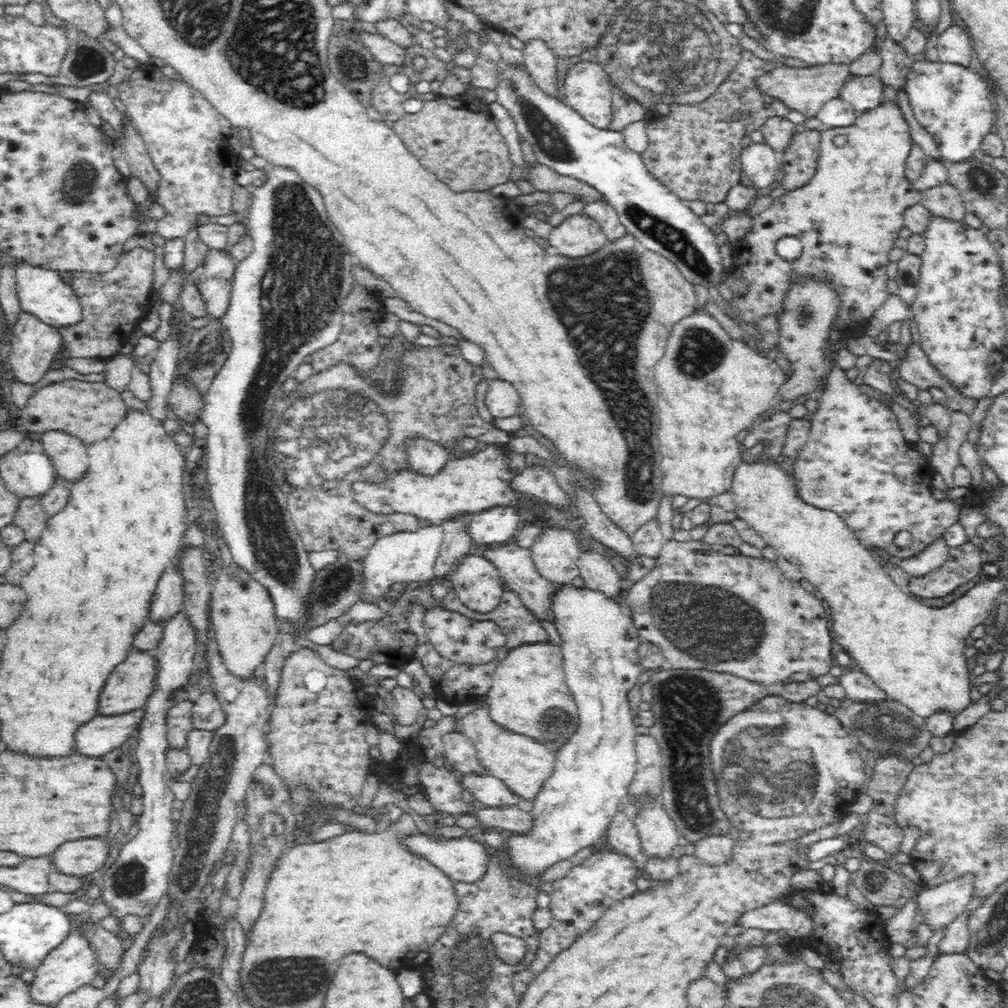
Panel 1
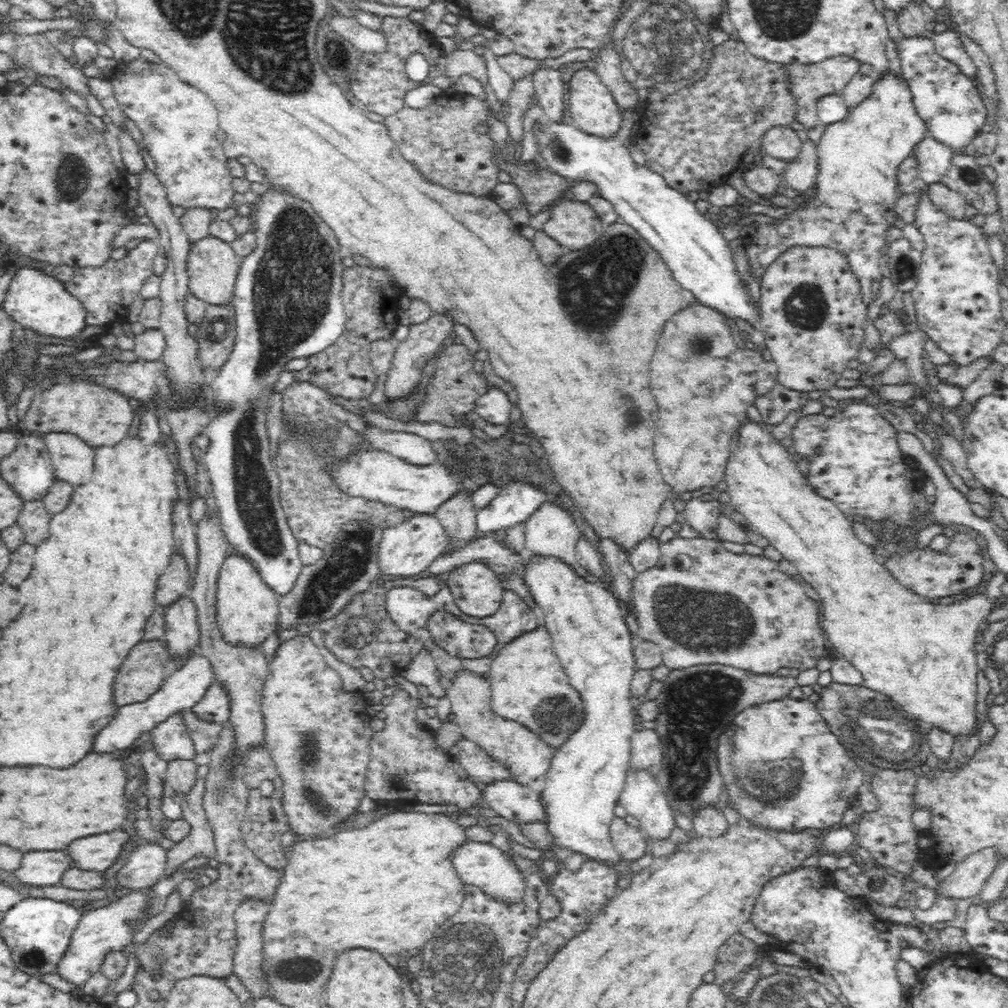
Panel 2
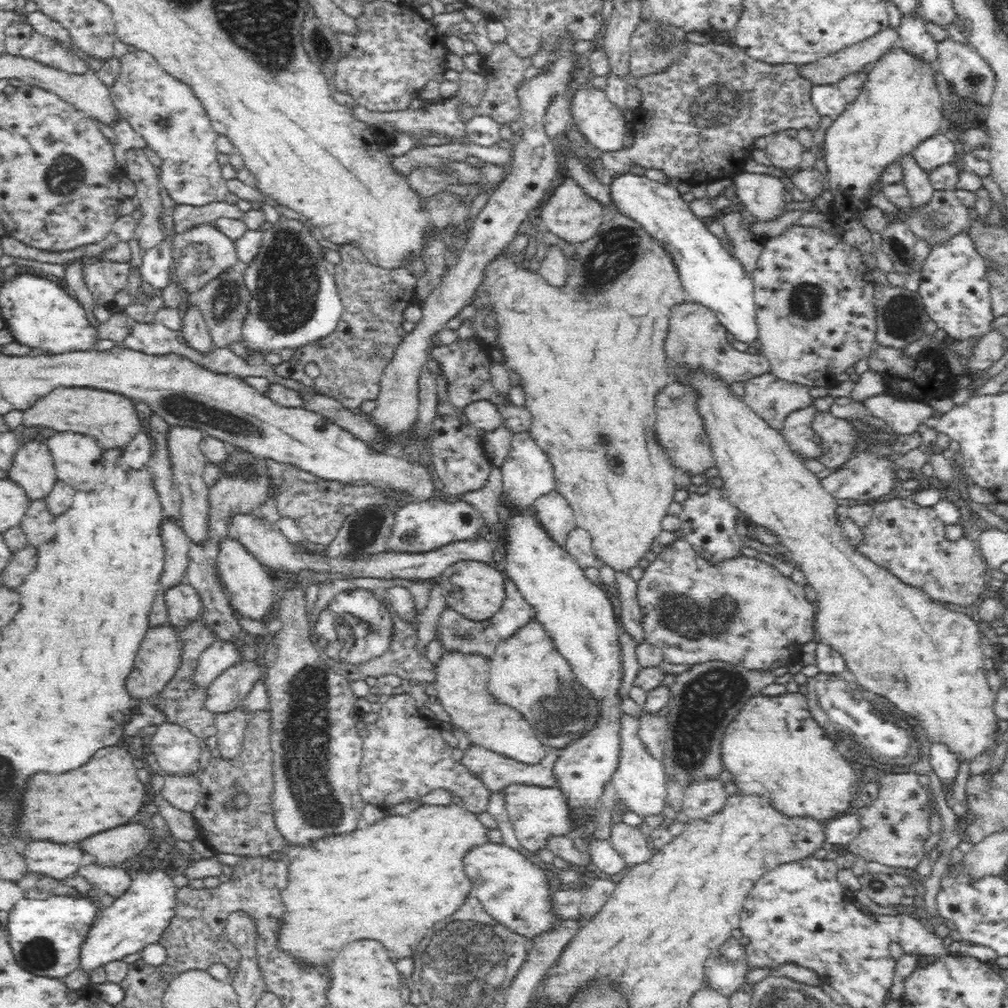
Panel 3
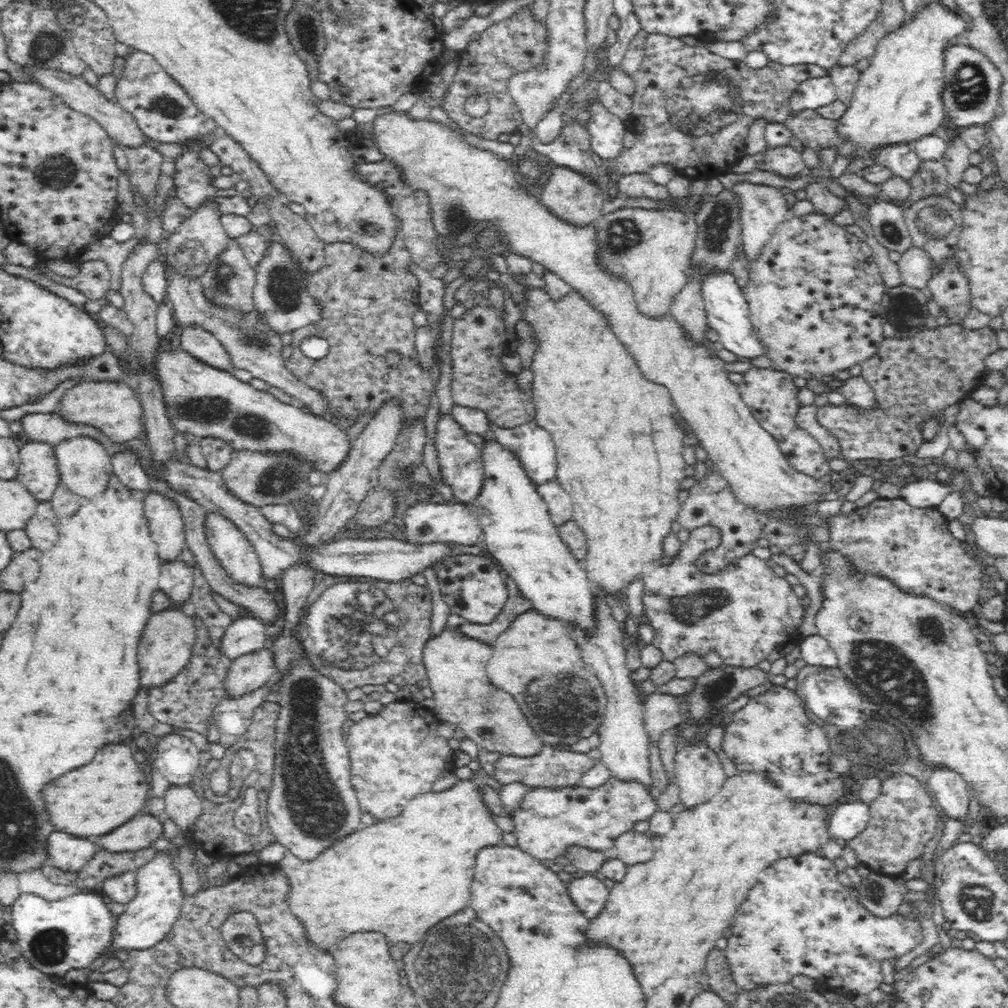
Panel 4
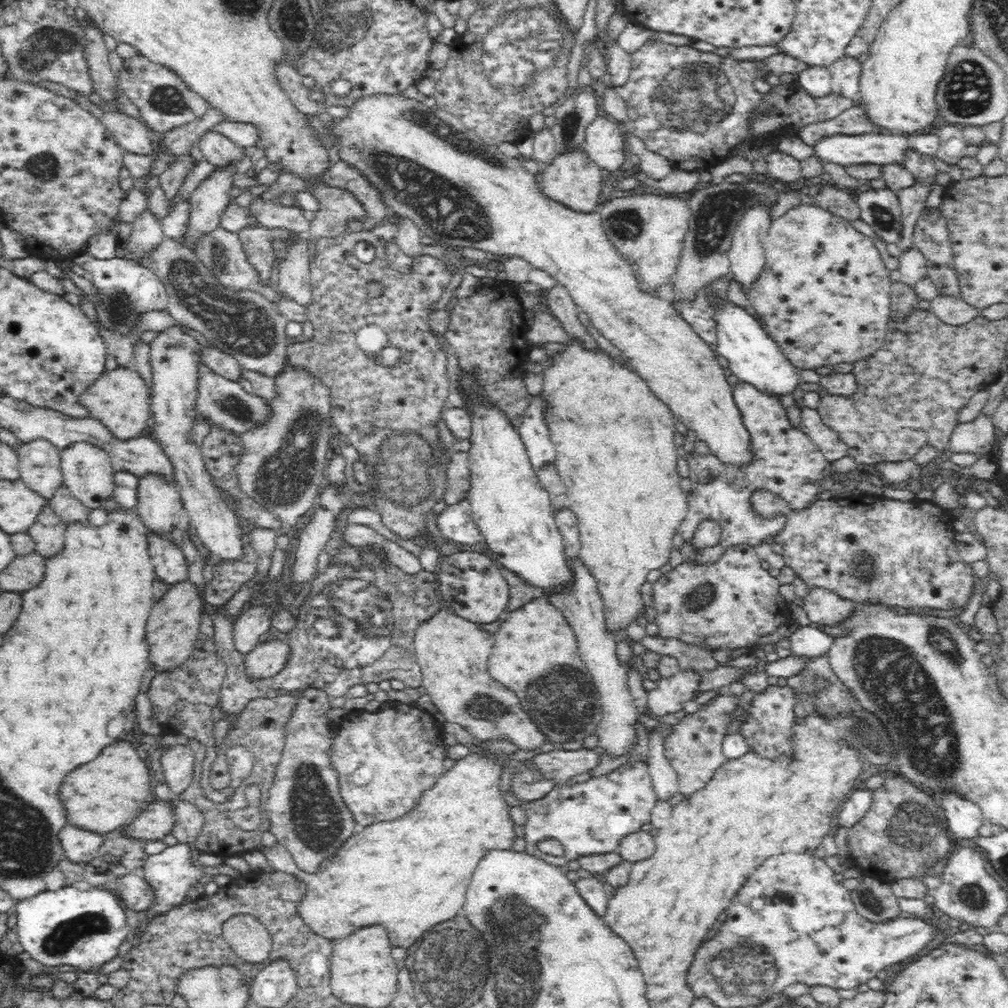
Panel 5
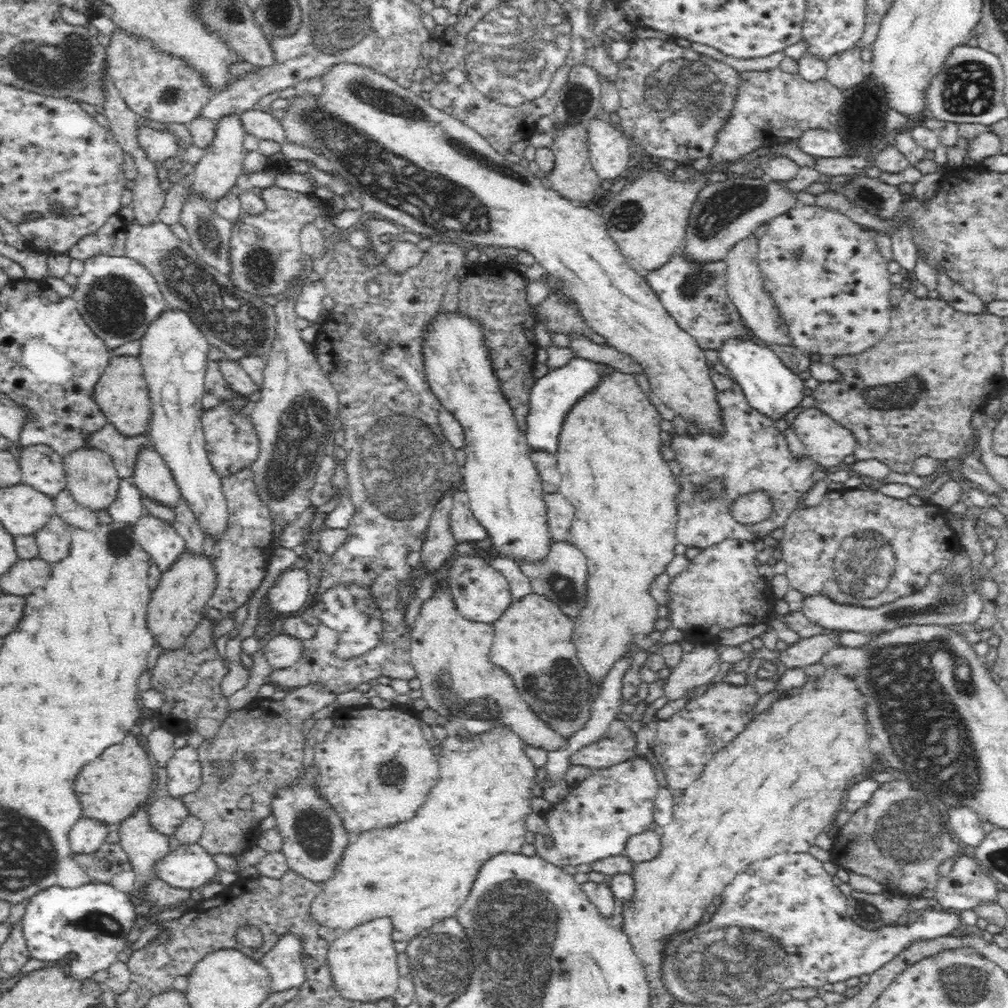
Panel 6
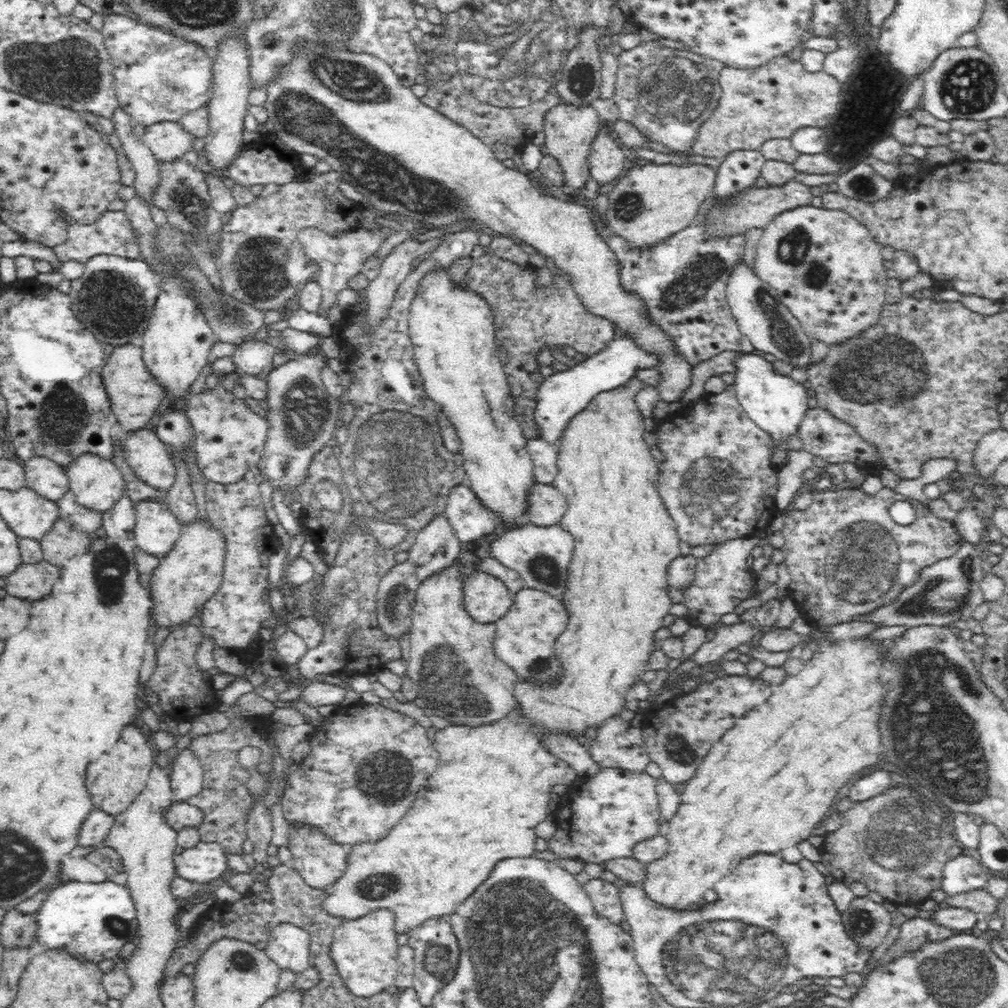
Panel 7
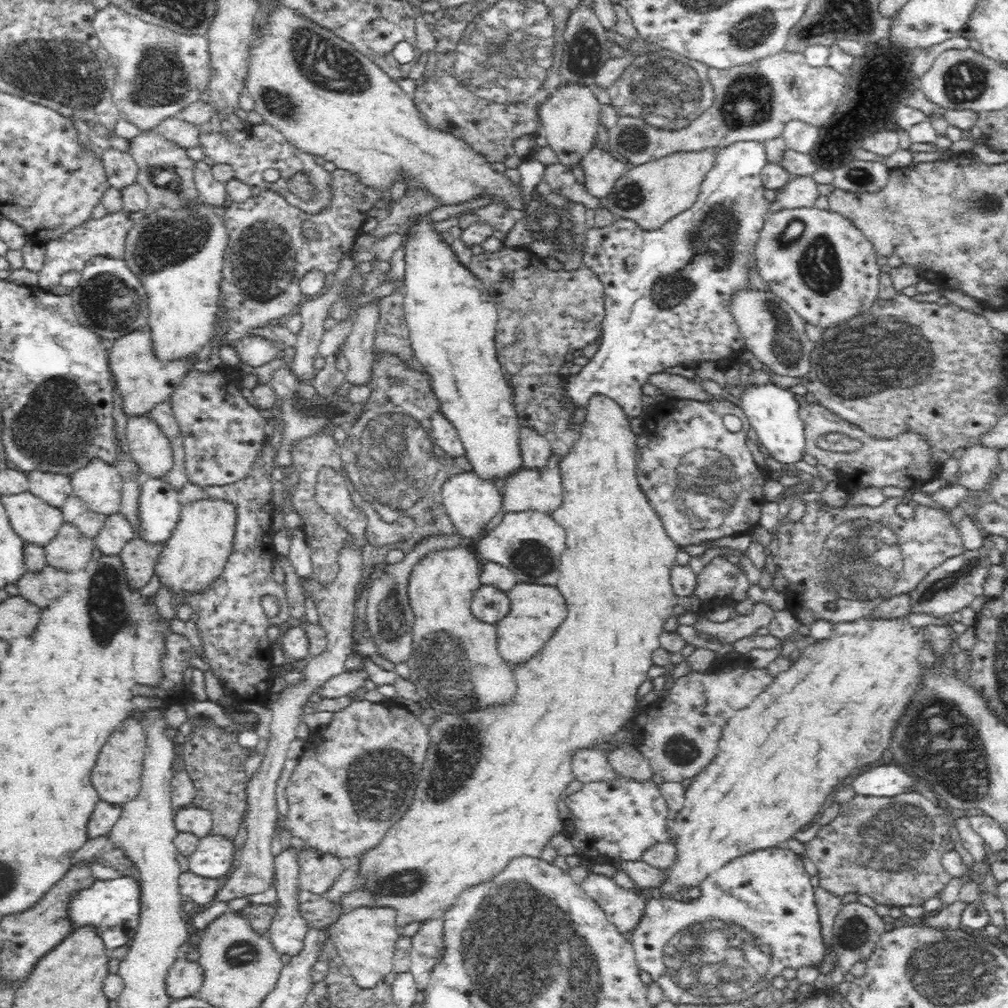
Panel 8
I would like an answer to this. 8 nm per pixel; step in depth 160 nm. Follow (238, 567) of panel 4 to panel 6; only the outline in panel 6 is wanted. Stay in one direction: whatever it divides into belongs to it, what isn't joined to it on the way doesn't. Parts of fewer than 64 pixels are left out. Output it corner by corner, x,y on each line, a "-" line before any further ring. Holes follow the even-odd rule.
164,310
150,323
140,339
139,361
149,388
151,400
150,430
153,448
170,469
181,499
188,504
200,531
212,540
229,532
230,512
221,477
210,464
201,423
202,396
205,392
205,370
208,366
208,341
196,322
181,310

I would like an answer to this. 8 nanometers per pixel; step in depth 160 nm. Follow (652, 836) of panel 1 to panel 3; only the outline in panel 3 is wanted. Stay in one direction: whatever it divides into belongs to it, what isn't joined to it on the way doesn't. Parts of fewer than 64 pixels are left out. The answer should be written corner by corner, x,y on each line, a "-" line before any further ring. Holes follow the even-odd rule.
624,714
622,716
622,754
620,754
620,768
613,777
613,786
618,794
618,803
626,810
648,818
648,816
662,816
666,808
666,779
662,760
656,760
637,737
640,728
640,720
634,716

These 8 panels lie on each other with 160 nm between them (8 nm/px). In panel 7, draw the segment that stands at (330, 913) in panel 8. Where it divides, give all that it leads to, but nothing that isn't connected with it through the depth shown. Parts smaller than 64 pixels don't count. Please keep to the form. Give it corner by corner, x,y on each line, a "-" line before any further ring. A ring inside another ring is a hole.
290,864
274,868
274,874
262,885
266,886
268,894
272,895
270,900
264,900
262,896
256,896
254,892
248,890
236,902
212,904
194,923
193,929
189,933
190,938
188,936
186,939
186,944
182,947
174,947
172,950
171,956
167,958
160,986
166,983
166,980
177,978
182,974
184,966
196,963
209,945
222,938
235,938
253,944
258,950
265,950
267,942
270,940
270,934
278,924
293,924
306,931
309,938
312,939
310,956
312,956
314,966
316,968
326,966
326,964
332,966
332,960
326,954
326,946
331,944
334,930
338,928
342,920
331,917
322,910
321,902
327,897
323,888
317,889
306,884
306,881

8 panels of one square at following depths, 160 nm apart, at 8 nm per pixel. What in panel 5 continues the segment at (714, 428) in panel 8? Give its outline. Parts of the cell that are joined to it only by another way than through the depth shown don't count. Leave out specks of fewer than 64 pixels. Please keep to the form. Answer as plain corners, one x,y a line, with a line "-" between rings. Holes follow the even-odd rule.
741,380
733,387
734,401
742,411
746,428
752,433
756,460
744,468
735,468
722,464
711,453
704,456
698,453
687,455
692,490
687,492
686,518
680,522
677,531
684,541
690,544
696,528
703,521
714,520
723,531
723,540
718,546
699,550
699,556
696,558
698,565
717,564
728,548
741,545
758,546
768,536
778,534
784,528
787,516
776,514
767,518
759,514
753,506
755,492
772,492
792,511
809,508
818,499
820,484
830,463
822,449
810,439
810,435
790,421
780,395
762,391

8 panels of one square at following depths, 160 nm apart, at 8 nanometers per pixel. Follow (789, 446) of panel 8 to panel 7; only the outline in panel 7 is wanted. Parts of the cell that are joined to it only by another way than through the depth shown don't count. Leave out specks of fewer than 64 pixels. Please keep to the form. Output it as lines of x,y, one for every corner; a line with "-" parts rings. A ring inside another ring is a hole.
759,352
736,356
734,366
736,366
736,375
733,387
748,417
760,428
772,433
772,437
778,443
787,442
790,436
796,436
798,425
809,409
808,394
802,383
796,382
790,376
780,374
780,371
774,368
772,359

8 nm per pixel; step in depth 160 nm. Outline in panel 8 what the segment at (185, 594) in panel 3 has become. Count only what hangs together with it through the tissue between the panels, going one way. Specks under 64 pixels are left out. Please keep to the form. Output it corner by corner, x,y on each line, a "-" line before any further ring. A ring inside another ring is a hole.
143,478
138,496
138,538
154,546
164,546
177,530
184,503
180,502
179,493
168,482
160,478

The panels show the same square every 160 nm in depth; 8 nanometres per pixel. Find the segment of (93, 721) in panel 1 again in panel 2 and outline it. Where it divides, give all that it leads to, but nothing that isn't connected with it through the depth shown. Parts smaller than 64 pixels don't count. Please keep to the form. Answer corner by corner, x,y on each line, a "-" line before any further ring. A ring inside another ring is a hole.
194,654
188,658
186,664
180,670
175,670
166,678
163,685
148,700
117,707
108,724
105,724
105,727
98,730
93,736
94,742
90,746
91,752
122,753
129,749
132,742
136,738
140,738
143,732
151,732
159,722
166,720
175,712
192,708
199,700
202,700
203,694
213,683
214,678
210,663
200,654

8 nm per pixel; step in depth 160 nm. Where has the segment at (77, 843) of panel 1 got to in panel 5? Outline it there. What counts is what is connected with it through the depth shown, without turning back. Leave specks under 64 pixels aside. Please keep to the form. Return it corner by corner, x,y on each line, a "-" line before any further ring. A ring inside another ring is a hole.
154,800
142,808
142,812
138,813
127,825
122,828
121,835
130,840
140,840
146,842
150,840
162,841
167,835
171,834
174,824
174,817
168,801

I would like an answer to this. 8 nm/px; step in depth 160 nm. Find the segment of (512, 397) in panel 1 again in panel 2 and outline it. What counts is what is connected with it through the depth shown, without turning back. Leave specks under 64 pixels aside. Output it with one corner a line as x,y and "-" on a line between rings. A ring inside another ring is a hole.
489,387
489,389
476,400
475,412
482,417
486,423
507,424
510,412
514,408
506,391
503,388

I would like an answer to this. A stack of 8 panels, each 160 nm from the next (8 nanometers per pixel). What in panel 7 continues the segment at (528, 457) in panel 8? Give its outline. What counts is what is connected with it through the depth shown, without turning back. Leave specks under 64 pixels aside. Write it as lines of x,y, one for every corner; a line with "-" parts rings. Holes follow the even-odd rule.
537,437
527,440
527,449
534,463
536,484
553,485
558,476
557,446
548,444
545,440

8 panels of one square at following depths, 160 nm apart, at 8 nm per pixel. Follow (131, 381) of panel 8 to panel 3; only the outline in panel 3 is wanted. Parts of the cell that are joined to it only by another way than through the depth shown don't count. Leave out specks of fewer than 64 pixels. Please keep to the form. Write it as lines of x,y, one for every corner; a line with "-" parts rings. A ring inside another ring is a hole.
56,387
52,392
45,394
40,400
37,400
30,408
23,411
22,426
36,426
41,428
50,428
50,430
59,432
71,432
91,436
98,443
102,450
110,448
124,448
143,427
140,424
140,418
136,413
136,407
132,400
116,394
114,392
103,391
95,388
68,388

